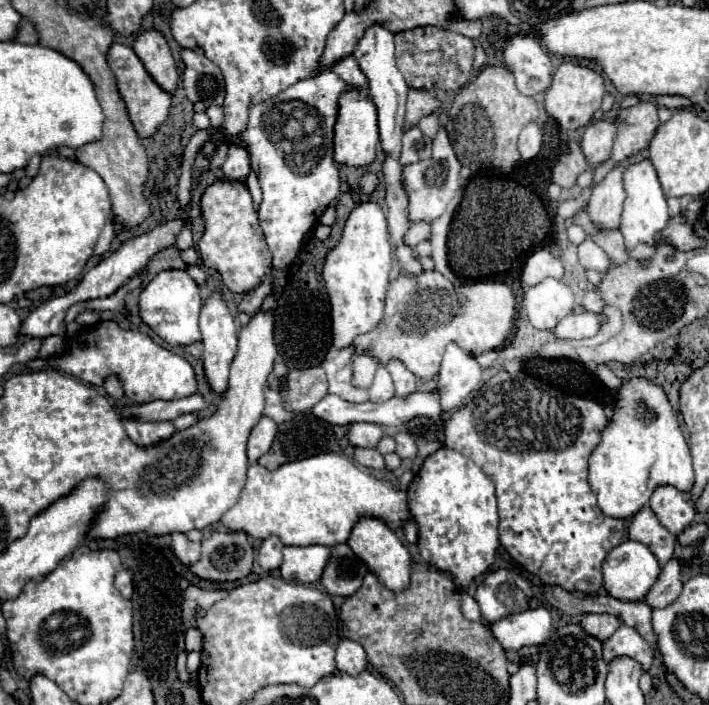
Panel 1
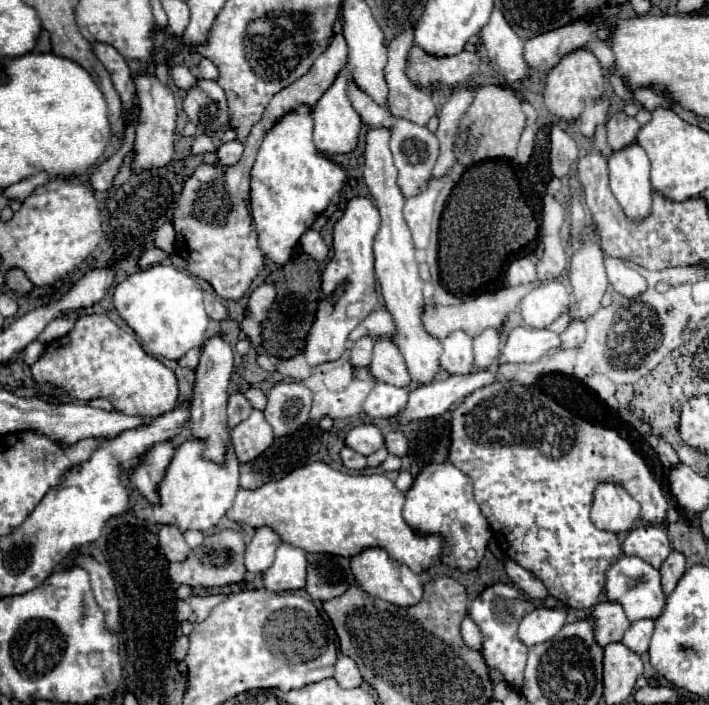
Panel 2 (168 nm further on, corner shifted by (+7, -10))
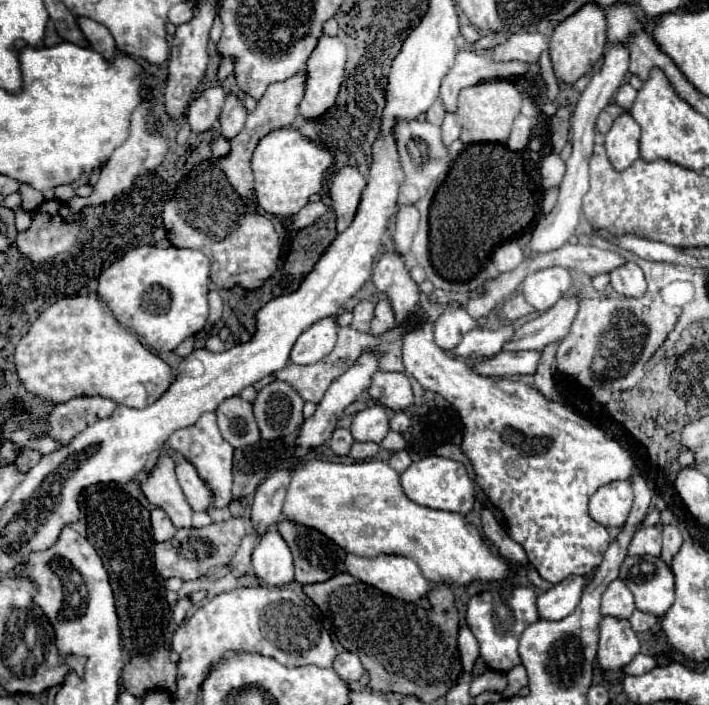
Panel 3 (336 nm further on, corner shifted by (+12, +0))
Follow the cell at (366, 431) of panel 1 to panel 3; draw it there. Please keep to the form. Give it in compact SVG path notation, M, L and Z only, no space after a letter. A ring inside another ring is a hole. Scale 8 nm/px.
M382 405L366 407L364 411L354 415L352 435L354 435L356 441L374 441L374 443L380 443L386 437L386 433L390 431L388 421L390 419L388 419L386 407L382 407Z

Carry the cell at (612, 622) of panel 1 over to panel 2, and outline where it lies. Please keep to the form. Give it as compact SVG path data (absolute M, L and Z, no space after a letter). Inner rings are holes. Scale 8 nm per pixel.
M609 601L597 603L591 609L591 619L595 625L595 639L601 647L621 641L625 629L631 625L629 619L625 617L621 605L609 603Z

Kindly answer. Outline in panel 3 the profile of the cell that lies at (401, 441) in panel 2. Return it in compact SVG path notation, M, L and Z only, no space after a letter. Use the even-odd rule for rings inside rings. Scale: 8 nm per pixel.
M404 411L394 413L394 417L390 419L390 429L392 429L392 431L404 433L408 427L410 427L410 417L408 417Z

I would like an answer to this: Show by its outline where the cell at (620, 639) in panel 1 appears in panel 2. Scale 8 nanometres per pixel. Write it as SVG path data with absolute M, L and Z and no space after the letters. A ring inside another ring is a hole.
M641 619L641 621L633 621L629 625L629 629L623 635L625 647L629 647L631 651L635 651L637 655L645 655L649 651L649 639L653 635L653 621L651 619Z

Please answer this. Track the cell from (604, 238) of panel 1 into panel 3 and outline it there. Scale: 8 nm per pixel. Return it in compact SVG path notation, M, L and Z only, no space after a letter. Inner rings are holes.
M628 261L624 267L610 271L610 279L612 279L612 287L624 297L642 297L646 293L644 273L632 261Z

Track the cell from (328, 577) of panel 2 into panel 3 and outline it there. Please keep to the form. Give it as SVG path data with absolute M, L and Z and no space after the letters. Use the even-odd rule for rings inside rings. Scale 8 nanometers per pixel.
M282 519L276 525L278 533L284 537L286 545L290 547L292 555L294 555L294 573L296 573L296 581L300 585L308 585L308 583L318 583L318 581L326 581L342 571L346 571L344 567L344 559L346 559L346 551L342 547L338 547L332 539L328 539L326 535L322 535L320 531L294 523L290 519Z

